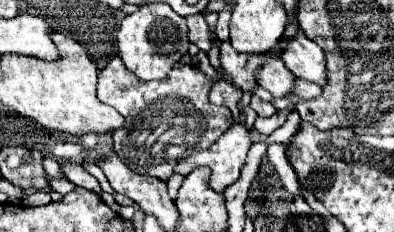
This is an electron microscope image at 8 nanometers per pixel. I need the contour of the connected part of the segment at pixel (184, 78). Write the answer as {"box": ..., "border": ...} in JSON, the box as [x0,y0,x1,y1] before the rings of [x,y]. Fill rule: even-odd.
{"box":[98,57,232,179],"border":[[[112,57],[98,73],[98,99],[124,115],[124,127],[112,131],[116,155],[132,171],[158,179],[168,179],[180,159],[192,151],[202,151],[232,125],[232,113],[222,105],[212,105],[208,93],[210,81],[186,63],[176,63],[168,79],[152,83],[136,79],[136,75],[120,63],[120,57]]]}

